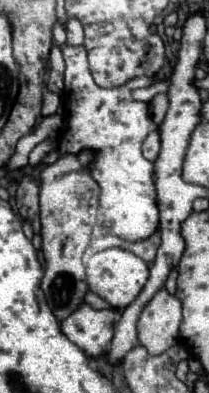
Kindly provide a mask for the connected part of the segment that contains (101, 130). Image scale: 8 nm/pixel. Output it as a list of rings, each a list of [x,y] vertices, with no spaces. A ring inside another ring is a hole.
[[[63,46],[63,58],[65,58],[65,96],[69,100],[67,108],[67,130],[61,138],[61,154],[77,154],[79,150],[91,148],[97,152],[93,164],[91,164],[91,176],[101,188],[99,206],[105,218],[111,224],[111,230],[115,236],[121,236],[129,242],[139,242],[149,238],[157,226],[159,226],[159,210],[157,210],[157,196],[155,196],[155,182],[153,182],[153,164],[143,158],[141,144],[147,138],[151,130],[157,130],[157,124],[149,118],[149,106],[145,102],[127,102],[119,106],[119,90],[111,88],[105,90],[95,84],[89,66],[87,66],[87,52],[83,46]]]

